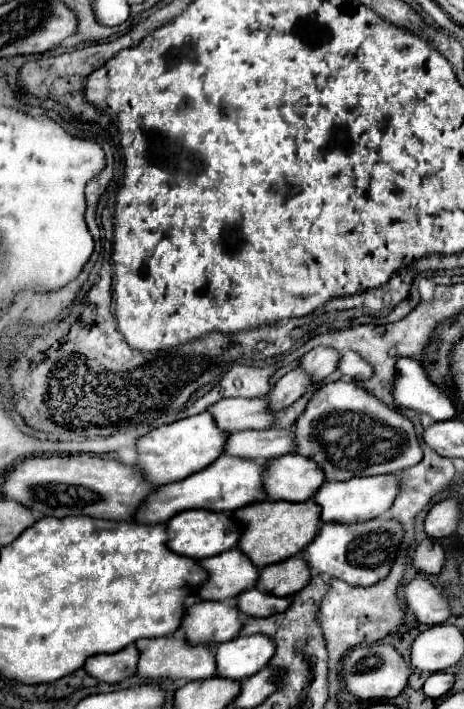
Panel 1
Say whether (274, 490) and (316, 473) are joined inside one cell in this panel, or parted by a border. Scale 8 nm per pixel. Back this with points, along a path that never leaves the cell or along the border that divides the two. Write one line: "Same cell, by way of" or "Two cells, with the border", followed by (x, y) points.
Same cell, by way of (295, 481)

